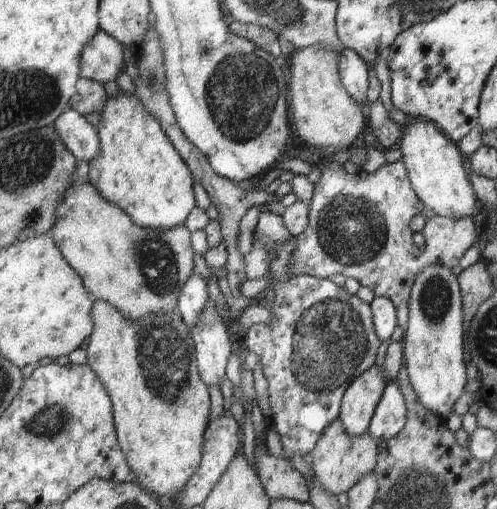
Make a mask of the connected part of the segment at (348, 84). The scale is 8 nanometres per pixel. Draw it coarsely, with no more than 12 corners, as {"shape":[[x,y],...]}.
{"shape":[[352,49],[338,57],[346,93],[370,106],[368,64]]}

